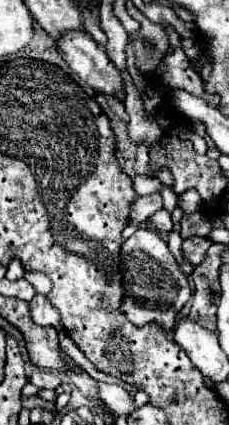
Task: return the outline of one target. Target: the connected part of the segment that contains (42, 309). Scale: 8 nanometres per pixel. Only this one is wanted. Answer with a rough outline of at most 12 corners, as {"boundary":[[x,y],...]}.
{"boundary":[[36,294],[30,302],[30,318],[40,326],[60,324],[48,298]]}

